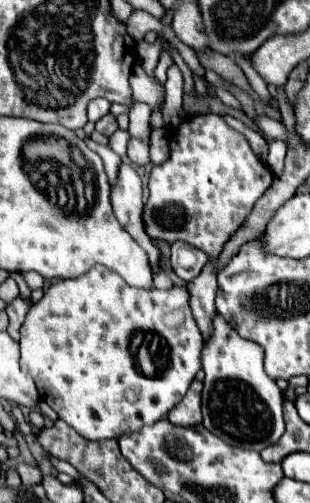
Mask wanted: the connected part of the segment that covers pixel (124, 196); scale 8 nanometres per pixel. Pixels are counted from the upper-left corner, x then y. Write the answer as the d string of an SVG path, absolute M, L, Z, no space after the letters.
M120 164L116 182L112 184L110 200L112 200L112 208L114 208L114 214L120 220L120 224L146 250L152 268L156 268L160 252L154 246L154 240L148 240L148 234L144 232L144 226L140 224L142 184L130 164Z

